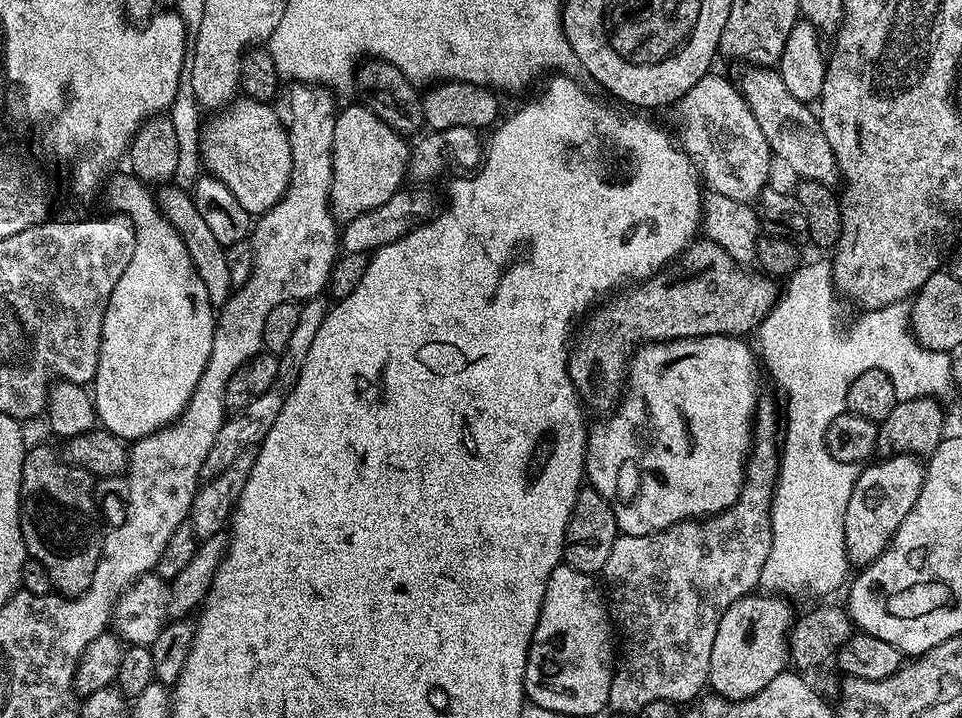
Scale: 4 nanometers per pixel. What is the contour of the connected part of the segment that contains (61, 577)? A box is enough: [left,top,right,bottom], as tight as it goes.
[20,447,104,596]

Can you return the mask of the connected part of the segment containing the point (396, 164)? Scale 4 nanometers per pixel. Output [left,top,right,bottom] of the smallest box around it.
[328,102,410,222]

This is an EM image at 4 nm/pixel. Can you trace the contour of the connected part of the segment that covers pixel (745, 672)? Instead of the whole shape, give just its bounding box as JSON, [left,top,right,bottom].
[708,594,794,700]

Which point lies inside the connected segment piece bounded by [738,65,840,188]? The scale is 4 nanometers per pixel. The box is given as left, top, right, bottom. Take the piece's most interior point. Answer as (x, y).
(793, 131)

